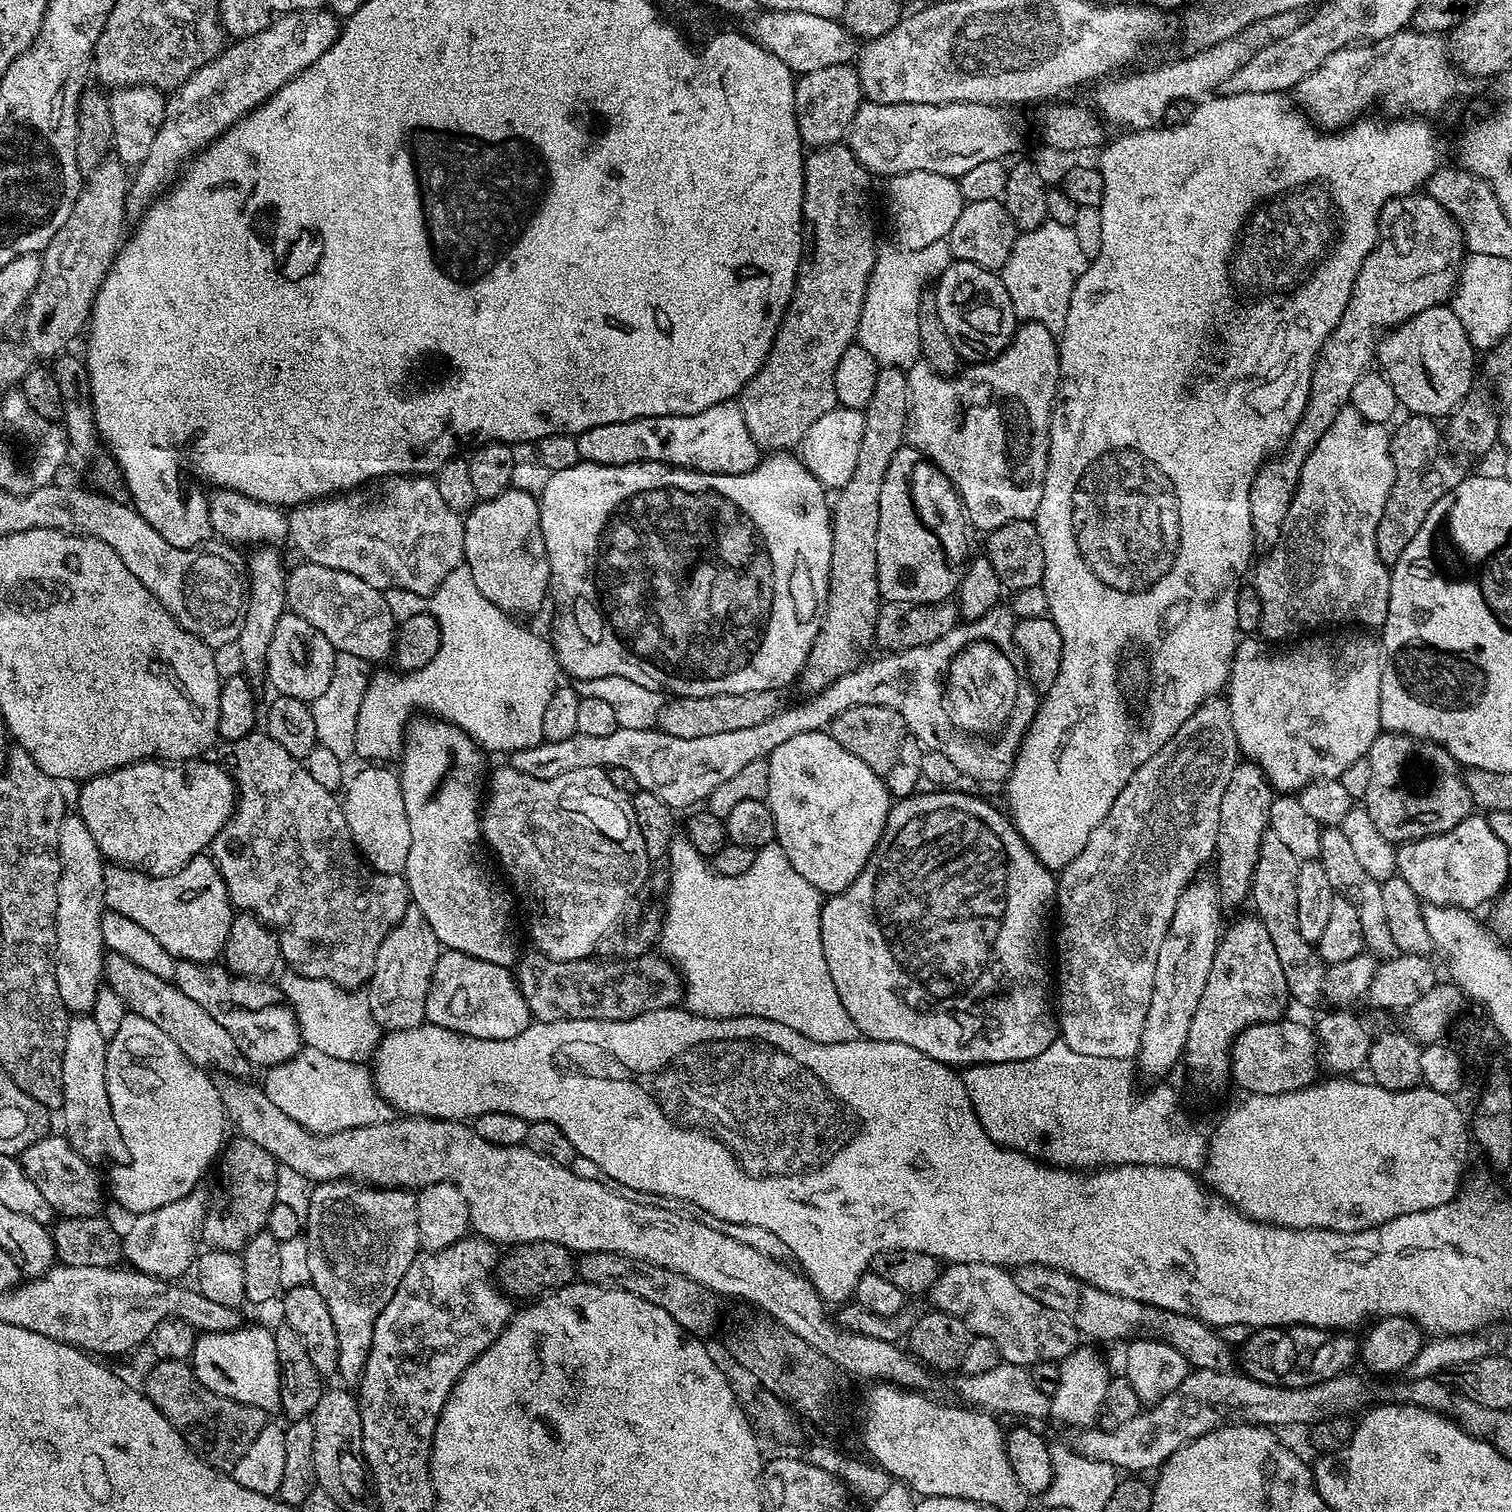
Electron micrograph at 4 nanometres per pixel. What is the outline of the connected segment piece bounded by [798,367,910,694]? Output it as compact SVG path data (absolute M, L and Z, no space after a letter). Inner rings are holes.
M881 367L874 381L874 394L868 407L863 409L864 429L862 447L858 449L858 463L850 482L835 493L831 505L832 553L828 571L828 597L824 603L824 617L820 629L812 639L808 662L798 677L804 694L826 690L835 680L860 667L864 640L876 635L876 619L880 613L882 597L878 590L878 498L882 494L882 478L890 467L890 458L905 447L908 426L908 373L902 368Z

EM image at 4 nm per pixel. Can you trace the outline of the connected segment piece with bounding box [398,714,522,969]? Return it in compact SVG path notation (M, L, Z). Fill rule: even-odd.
M431 714L417 715L407 723L407 727L404 730L403 753L398 760L398 765L400 765L400 768L398 767L398 775L400 777L400 785L402 786L402 802L406 802L406 818L410 818L410 838L412 839L412 845L410 846L410 855L406 857L406 866L404 867L402 875L404 879L408 881L408 894L411 903L418 910L422 910L426 922L430 922L430 926L434 930L434 934L438 938L441 946L447 946L451 951L465 952L474 958L489 960L498 966L511 969L514 962L519 961L522 956L522 948L516 945L515 938L508 933L508 927L512 924L512 900L514 904L514 896L507 887L504 889L503 886L492 877L491 870L484 865L483 854L476 852L479 848L482 848L482 833L480 831L482 792L481 789L480 792L476 789L480 784L480 755L482 755L480 745L477 744L467 732L462 731L457 724L449 724L447 720L439 719ZM432 768L437 768L440 772L445 771L444 777L440 780L440 785L436 788L436 797L434 797L433 800L431 788Z

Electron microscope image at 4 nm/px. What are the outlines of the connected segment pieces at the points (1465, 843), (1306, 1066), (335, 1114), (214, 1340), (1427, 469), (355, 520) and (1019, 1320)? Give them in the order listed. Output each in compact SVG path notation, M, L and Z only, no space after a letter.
M1473 814L1458 822L1454 830L1399 845L1396 848L1396 870L1410 882L1410 890L1414 890L1421 901L1477 910L1487 900L1495 901L1505 891L1508 856L1509 848L1494 830L1490 830L1487 815Z
M1289 1018L1271 1020L1265 1024L1255 1024L1241 1030L1240 1035L1232 1043L1232 1071L1231 1079L1237 1080L1245 1089L1245 1093L1257 1096L1258 1094L1282 1094L1283 1092L1297 1092L1299 1088L1306 1088L1317 1079L1318 1068L1318 1040L1304 1024Z
M304 1046L296 1053L296 1056L269 1067L263 1074L265 1076L262 1091L266 1094L266 1098L270 1098L270 1102L274 1102L274 1106L282 1110L282 1114L298 1122L298 1126L315 1132L317 1136L329 1136L342 1130L384 1124L387 1120L393 1119L394 1109L378 1094L371 1071L363 1063L330 1058L330 1054L322 1054L322 1050Z
M252 1324L232 1332L205 1332L196 1336L190 1357L192 1372L207 1390L234 1402L258 1406L269 1414L280 1412L280 1367L276 1338L271 1331Z
M1405 415L1405 420L1391 433L1392 460L1396 463L1396 481L1392 493L1382 514L1382 522L1378 526L1378 554L1386 565L1394 565L1402 558L1402 550L1410 546L1410 538L1418 534L1418 526L1426 522L1426 514L1430 514L1430 506L1438 502L1458 482L1462 482L1466 469L1455 460L1455 455L1447 456L1445 441L1442 439L1442 428L1431 416Z
M428 474L389 476L371 486L301 504L291 509L287 517L290 544L304 555L301 557L307 563L354 574L381 590L401 588L419 596L430 596L451 571L464 564L461 513L446 506L435 479Z
M948 1264L930 1289L931 1296L931 1307L935 1311L958 1318L967 1326L969 1332L977 1336L990 1338L994 1346L998 1346L1003 1363L1031 1366L1051 1360L1059 1362L1075 1352L1078 1347L1076 1327L1065 1316L1058 1315L1042 1302L1030 1298L1030 1294L1022 1294L1022 1290L1018 1290L1015 1275L1007 1267L999 1264Z

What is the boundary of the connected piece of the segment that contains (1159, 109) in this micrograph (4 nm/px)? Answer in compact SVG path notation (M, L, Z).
M1299 11L1274 14L1270 18L1256 20L1246 30L1242 30L1234 38L1221 44L1205 48L1202 52L1188 54L1185 60L1174 60L1170 64L1160 64L1149 72L1142 72L1134 76L1124 76L1113 84L1101 83L1096 92L1094 108L1107 123L1112 123L1118 130L1139 130L1157 127L1163 121L1166 108L1178 99L1190 99L1200 102L1209 94L1223 89L1228 81L1258 50L1270 46L1278 38L1290 34L1290 30L1298 30L1302 22Z

